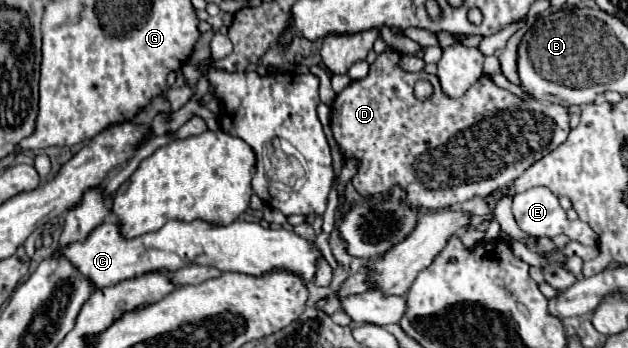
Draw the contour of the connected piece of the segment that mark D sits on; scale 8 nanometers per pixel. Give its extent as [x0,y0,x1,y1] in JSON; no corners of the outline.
[332,53,570,209]

